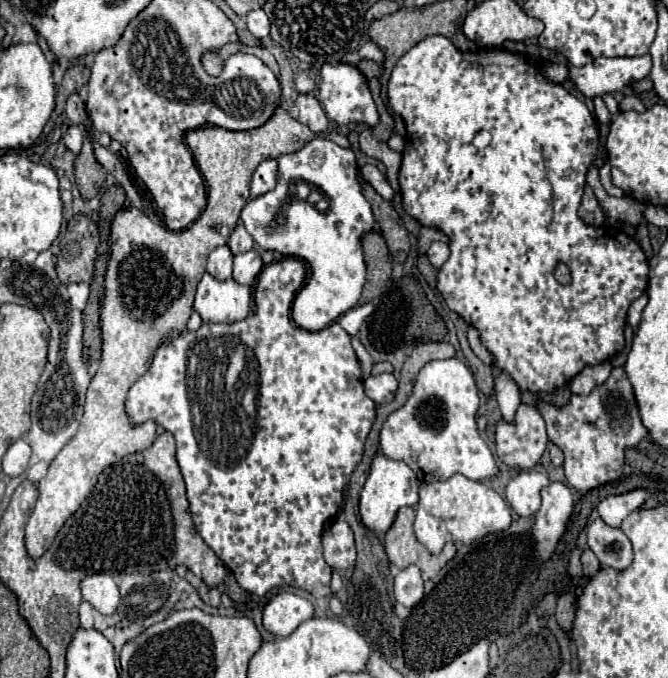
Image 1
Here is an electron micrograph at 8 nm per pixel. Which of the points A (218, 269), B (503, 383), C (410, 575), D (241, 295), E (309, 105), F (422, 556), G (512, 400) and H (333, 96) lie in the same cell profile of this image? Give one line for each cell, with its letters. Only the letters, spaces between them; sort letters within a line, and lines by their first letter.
A
B G
C
D
E
F
H

